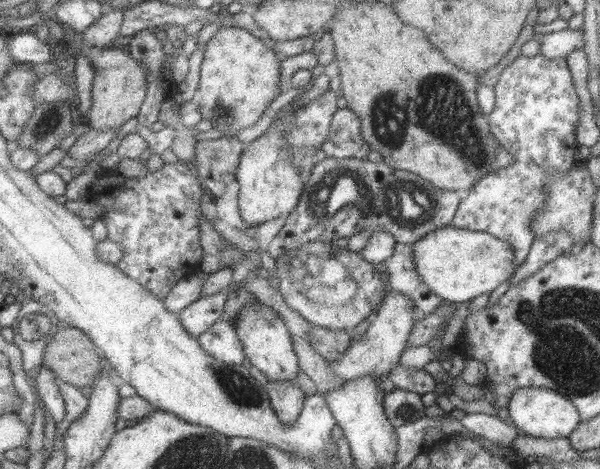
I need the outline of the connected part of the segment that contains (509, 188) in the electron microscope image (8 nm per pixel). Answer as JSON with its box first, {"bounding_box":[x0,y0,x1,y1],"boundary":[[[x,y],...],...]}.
{"bounding_box":[450,53,581,274],"boundary":[[[520,53],[503,70],[494,86],[496,103],[488,117],[492,135],[514,157],[514,161],[507,167],[488,172],[463,194],[454,220],[450,224],[458,226],[459,229],[490,233],[490,236],[506,241],[515,254],[514,274],[528,258],[532,243],[537,237],[533,231],[533,220],[536,213],[542,209],[542,203],[546,201],[546,188],[544,188],[548,181],[546,175],[548,173],[566,175],[576,162],[574,155],[581,147],[576,142],[576,123],[580,119],[580,98],[572,82],[569,62],[571,61],[566,61],[564,58],[552,60],[540,53],[534,57],[525,57]]]}

